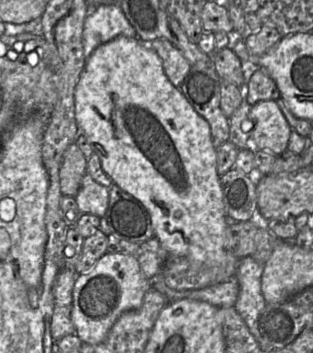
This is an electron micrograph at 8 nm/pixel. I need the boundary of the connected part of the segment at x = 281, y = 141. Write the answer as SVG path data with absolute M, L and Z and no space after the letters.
M263 100L251 106L249 117L253 122L250 145L280 155L287 150L291 126L276 100Z

